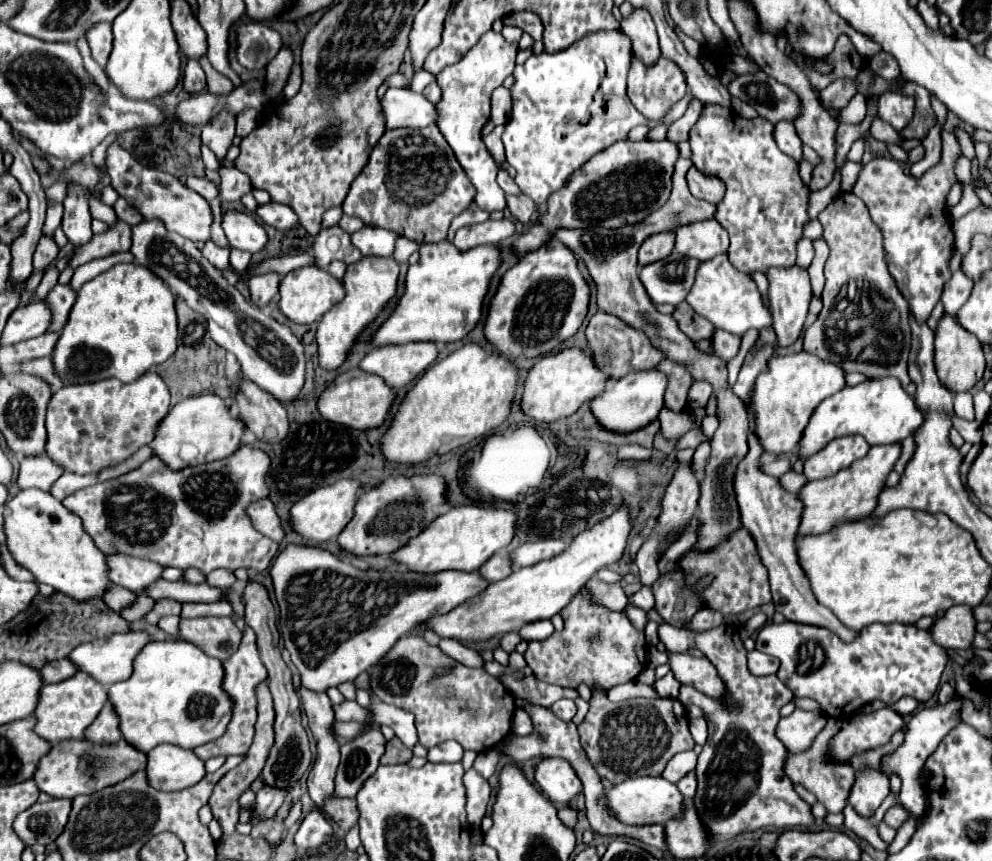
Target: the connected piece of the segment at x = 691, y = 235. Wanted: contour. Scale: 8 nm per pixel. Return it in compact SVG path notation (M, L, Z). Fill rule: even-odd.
M712 218L684 224L676 230L676 250L696 260L708 260L728 250L728 232Z

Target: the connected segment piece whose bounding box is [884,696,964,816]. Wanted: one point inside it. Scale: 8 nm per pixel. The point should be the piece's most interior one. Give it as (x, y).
(928, 726)

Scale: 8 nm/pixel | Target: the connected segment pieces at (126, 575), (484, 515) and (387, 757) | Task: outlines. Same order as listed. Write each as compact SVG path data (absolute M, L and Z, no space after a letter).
M106 554L106 566L108 566L108 578L114 584L120 584L136 594L142 594L142 590L150 584L160 580L162 566L144 560L144 558L132 558L128 554Z
M458 506L442 514L428 526L422 534L412 538L408 546L392 554L396 562L406 564L410 570L436 572L436 570L462 570L474 572L480 568L494 552L506 548L516 534L516 514L502 508L482 508L482 506Z
M398 738L390 740L384 752L384 758L380 760L382 764L406 764L412 758L412 750L406 748Z

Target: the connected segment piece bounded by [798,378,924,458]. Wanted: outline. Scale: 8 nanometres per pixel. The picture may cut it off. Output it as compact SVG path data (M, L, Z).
M872 378L856 386L846 386L840 394L826 398L812 414L808 430L804 430L804 442L800 442L800 456L808 458L820 452L830 440L860 434L870 446L902 442L924 422L922 412L916 408L914 398L904 392L898 378Z

